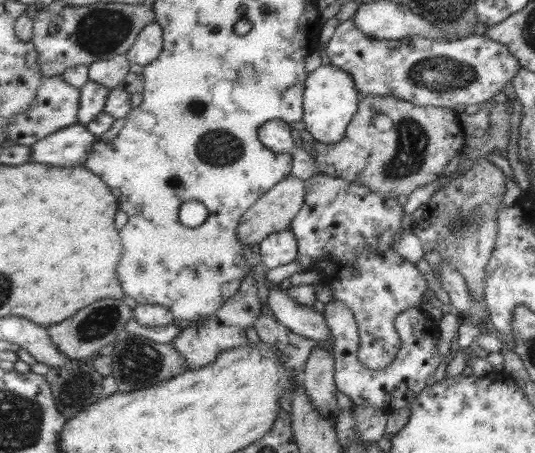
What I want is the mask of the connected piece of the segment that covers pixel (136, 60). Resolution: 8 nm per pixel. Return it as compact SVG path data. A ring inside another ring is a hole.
M157 20L149 24L140 34L130 51L127 52L132 64L142 67L155 62L163 51L164 29Z

